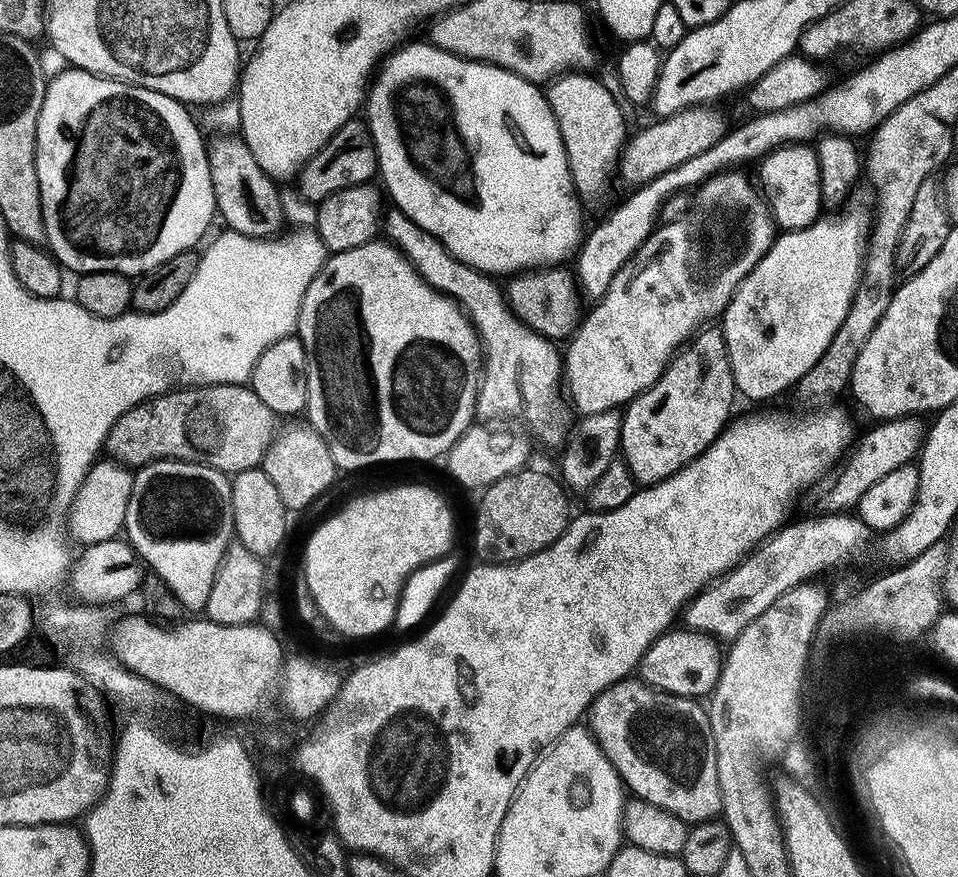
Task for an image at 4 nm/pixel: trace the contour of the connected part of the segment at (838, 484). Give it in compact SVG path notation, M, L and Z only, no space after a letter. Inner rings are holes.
M899 416L897 420L873 423L871 425L873 428L861 440L859 437L853 443L843 461L844 469L842 464L839 471L831 477L832 485L824 496L826 506L824 508L829 513L843 513L845 510L855 509L860 503L862 494L866 494L866 490L870 490L874 482L879 482L881 478L886 478L886 474L898 470L898 466L912 464L926 439L925 425L922 426L920 423L915 416Z

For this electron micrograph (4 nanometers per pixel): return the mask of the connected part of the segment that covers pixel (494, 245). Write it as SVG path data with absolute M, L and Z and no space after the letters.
M431 42L412 43L405 43L384 57L368 85L366 99L362 105L362 116L376 147L376 167L379 179L384 179L382 188L387 199L392 199L396 203L393 205L399 211L405 212L415 224L422 226L422 230L434 234L434 238L438 238L445 250L454 258L493 278L501 278L500 276L504 275L507 277L509 274L519 274L525 270L563 265L564 259L568 255L569 259L582 243L579 204L581 201L578 199L576 189L572 187L566 146L562 142L554 110L548 105L547 95L531 80L524 80L505 68L483 64L477 60L464 60L461 56L435 48Z

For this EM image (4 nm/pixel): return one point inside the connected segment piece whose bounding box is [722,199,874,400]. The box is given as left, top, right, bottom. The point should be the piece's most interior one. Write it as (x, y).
(786, 311)

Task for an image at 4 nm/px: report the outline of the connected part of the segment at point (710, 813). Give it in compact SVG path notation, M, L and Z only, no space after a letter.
M639 678L619 680L605 692L596 695L592 707L586 713L586 724L608 761L616 767L625 789L635 799L658 806L689 826L705 824L721 815L722 796L719 794L715 746L707 707L699 699L664 692L660 688L645 684Z

